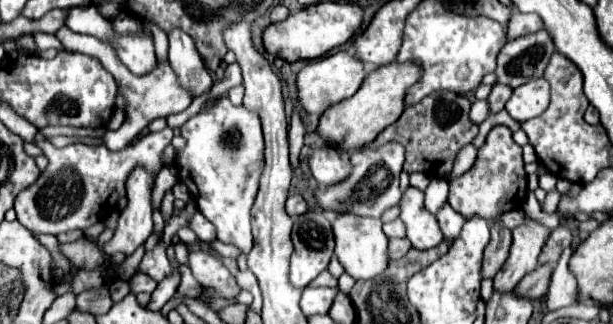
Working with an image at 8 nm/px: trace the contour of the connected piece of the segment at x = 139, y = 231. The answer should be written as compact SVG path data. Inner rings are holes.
M137 165L127 181L127 207L121 211L113 239L102 247L105 256L115 253L131 255L153 233L153 205L151 193L155 187L155 173Z

